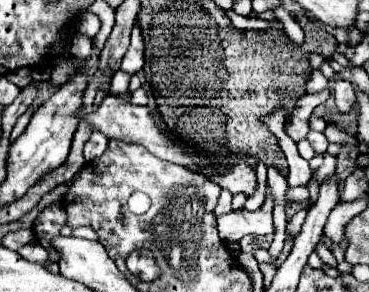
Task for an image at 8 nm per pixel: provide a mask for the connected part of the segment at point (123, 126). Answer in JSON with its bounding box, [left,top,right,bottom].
[76,94,198,170]

